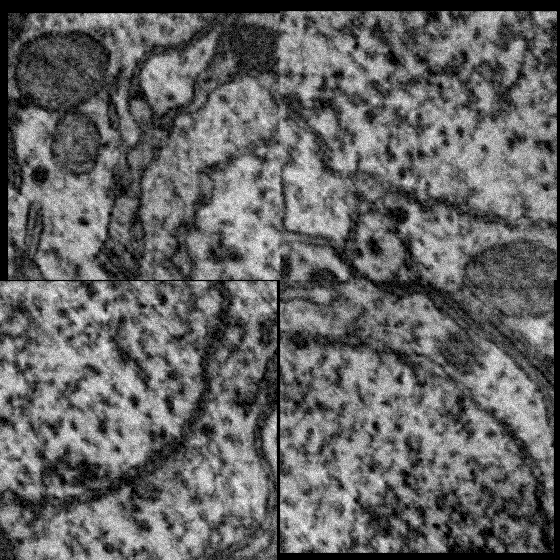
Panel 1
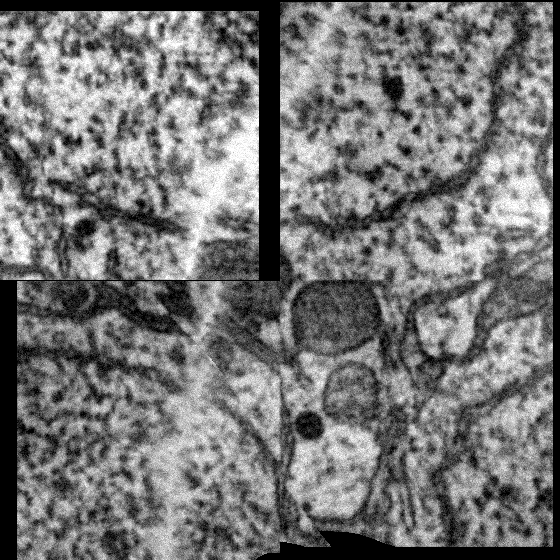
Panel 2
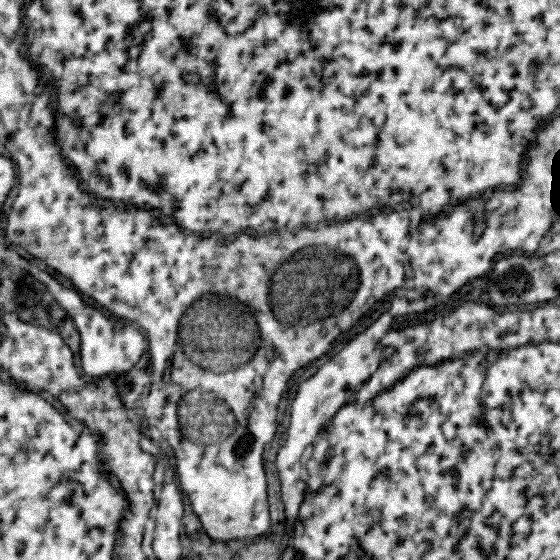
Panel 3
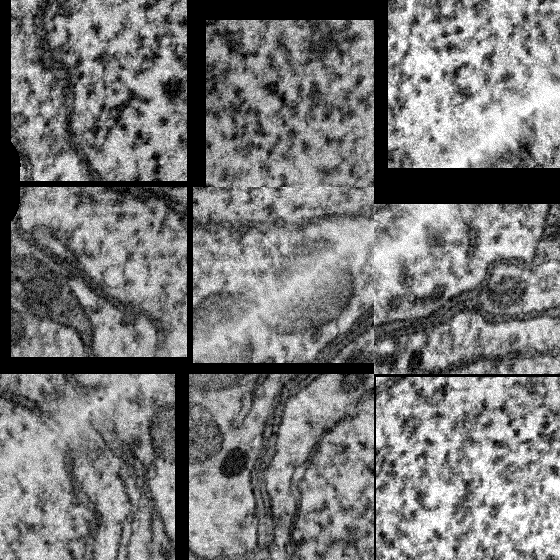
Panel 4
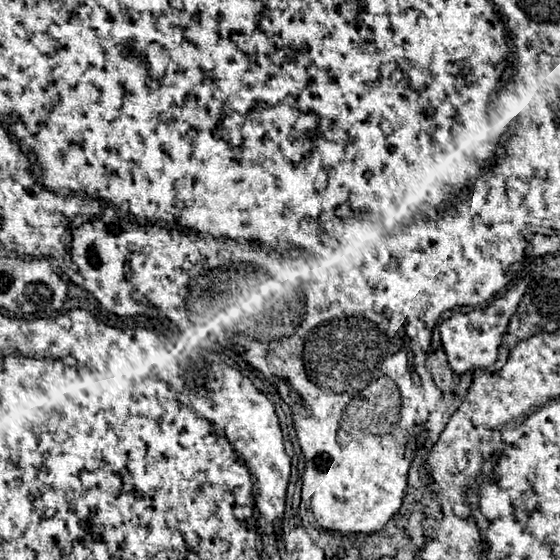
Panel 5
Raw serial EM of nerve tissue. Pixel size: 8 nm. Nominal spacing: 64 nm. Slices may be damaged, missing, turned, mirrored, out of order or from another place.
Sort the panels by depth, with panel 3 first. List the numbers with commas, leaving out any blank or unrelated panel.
3, 4, 2, 5, 1

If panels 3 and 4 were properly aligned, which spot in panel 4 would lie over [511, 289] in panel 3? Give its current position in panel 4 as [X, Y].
[508, 297]

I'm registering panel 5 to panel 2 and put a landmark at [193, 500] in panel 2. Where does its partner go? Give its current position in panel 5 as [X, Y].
[169, 505]

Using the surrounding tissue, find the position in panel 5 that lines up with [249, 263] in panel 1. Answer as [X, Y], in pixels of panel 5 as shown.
[550, 521]

